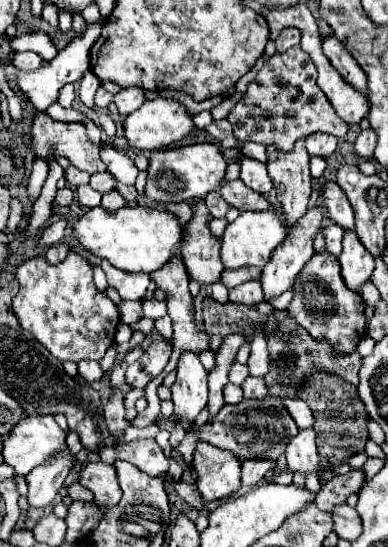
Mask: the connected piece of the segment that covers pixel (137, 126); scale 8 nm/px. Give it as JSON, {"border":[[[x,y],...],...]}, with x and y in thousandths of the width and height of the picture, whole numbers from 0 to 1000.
{"border":[[[405,177],[394,185],[374,185],[353,203],[327,210],[317,236],[338,269],[363,276],[405,276],[482,250],[497,236],[497,225],[492,225],[492,210],[482,210],[482,199],[461,185]]]}

